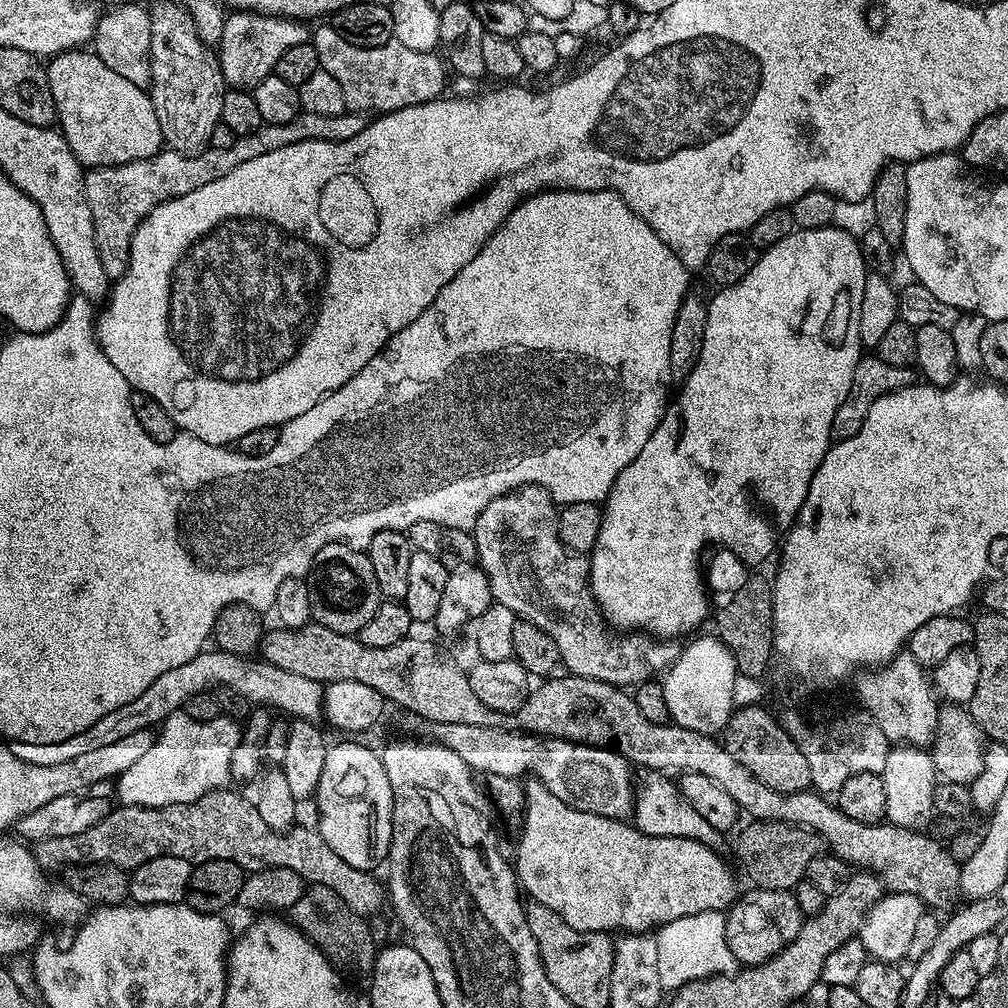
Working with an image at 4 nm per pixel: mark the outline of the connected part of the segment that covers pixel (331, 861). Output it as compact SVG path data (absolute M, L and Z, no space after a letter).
M228 791L208 792L192 804L171 804L165 808L113 807L78 840L74 837L54 837L37 843L34 848L36 861L45 870L63 869L76 861L80 864L107 862L131 870L142 866L142 862L150 862L150 858L163 856L186 858L193 866L207 860L229 860L238 862L238 866L242 866L248 874L270 867L286 867L296 871L309 885L317 884L326 886L326 890L334 890L334 894L338 894L338 898L342 898L342 902L346 902L346 906L359 916L372 918L383 904L385 907L385 885L381 881L379 884L372 872L354 870L354 866L338 858L338 854L326 846L315 827L293 826L287 831L271 829L262 822L255 803L249 797L247 800L236 792Z

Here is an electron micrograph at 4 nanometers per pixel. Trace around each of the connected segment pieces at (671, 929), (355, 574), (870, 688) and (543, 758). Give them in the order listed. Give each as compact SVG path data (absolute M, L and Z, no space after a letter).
M703 912L661 924L655 933L658 946L658 978L666 990L675 990L707 976L727 976L737 971L738 965L730 946L726 946L724 912Z
M343 542L327 544L317 550L306 581L311 619L338 634L359 634L362 626L370 622L374 610L378 610L382 599L378 578L374 578L374 566L370 566L367 551L349 548Z
M907 650L897 652L886 666L865 671L861 676L864 677L856 684L856 692L864 703L861 705L874 718L874 722L882 726L882 734L886 734L889 742L899 742L904 746L931 745L936 736L937 697L929 673L914 662Z
M437 724L434 732L439 743L454 750L454 754L458 754L458 758L477 773L489 772L513 778L529 776L544 783L546 790L550 790L554 798L562 798L566 806L611 820L624 820L633 815L633 769L623 756L610 748L593 748L590 744L578 744L574 740L545 738L473 724Z

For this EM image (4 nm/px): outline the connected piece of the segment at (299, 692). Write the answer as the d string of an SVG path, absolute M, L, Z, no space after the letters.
M205 650L190 658L190 662L182 662L182 666L178 666L175 670L166 670L166 674L154 678L154 682L150 682L150 686L146 686L146 690L142 690L142 694L138 694L134 702L126 702L126 706L110 710L110 714L98 718L94 726L86 726L86 730L82 730L82 734L74 734L74 738L45 744L14 740L11 741L10 747L14 758L27 764L62 766L62 762L70 762L81 754L90 754L101 746L119 742L120 739L138 730L155 729L164 723L167 716L181 711L187 700L195 701L199 692L208 692L211 684L229 684L242 699L249 700L249 705L281 708L282 711L289 712L289 717L299 720L319 721L324 710L325 685L310 678L302 678L302 674L290 674L290 670L282 670L263 658L245 658L219 650Z

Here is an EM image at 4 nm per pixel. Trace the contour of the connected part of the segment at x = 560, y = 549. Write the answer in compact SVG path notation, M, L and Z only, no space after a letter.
M525 484L505 496L494 498L494 502L490 502L490 506L478 514L474 529L476 559L478 567L489 580L493 601L509 608L519 619L528 620L550 634L550 638L554 638L554 646L558 646L561 665L573 676L594 678L598 682L617 686L635 686L644 680L659 677L679 658L681 645L672 638L657 638L635 630L617 635L620 636L617 640L608 637L609 625L596 605L592 585L588 582L589 557L582 552L572 552L562 542L558 534L559 517L556 501L537 484Z

